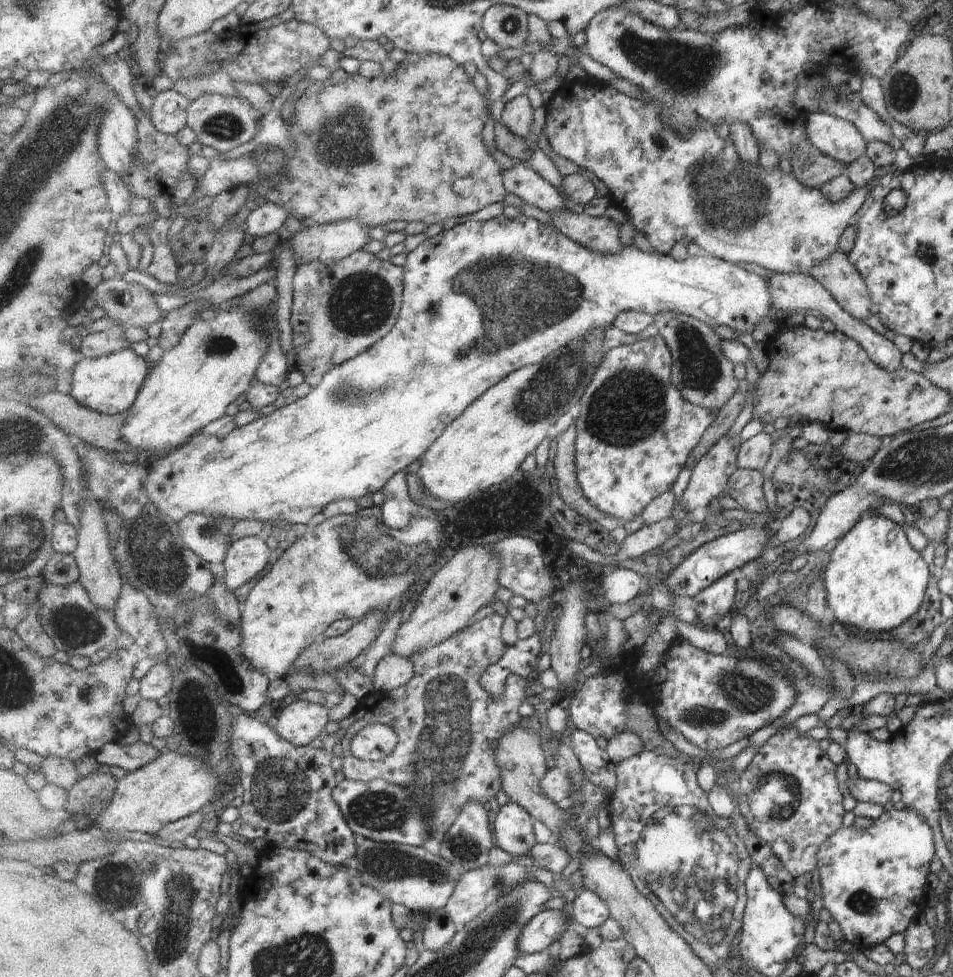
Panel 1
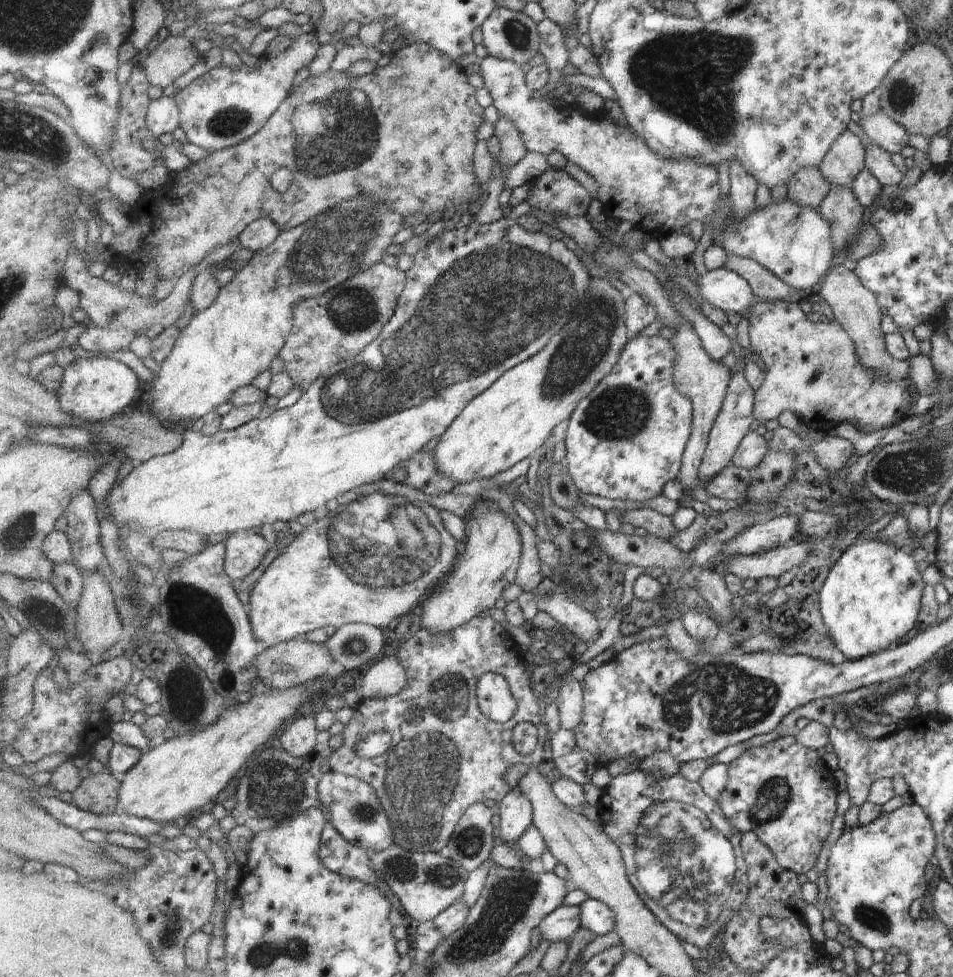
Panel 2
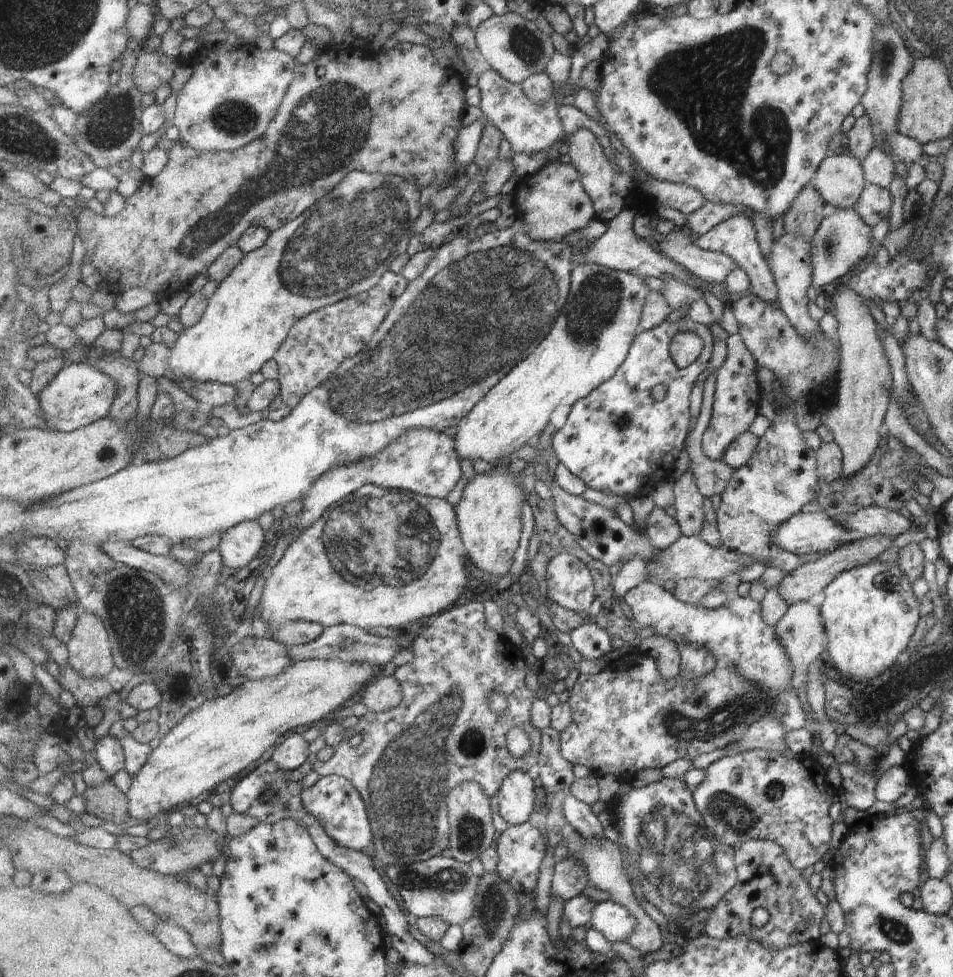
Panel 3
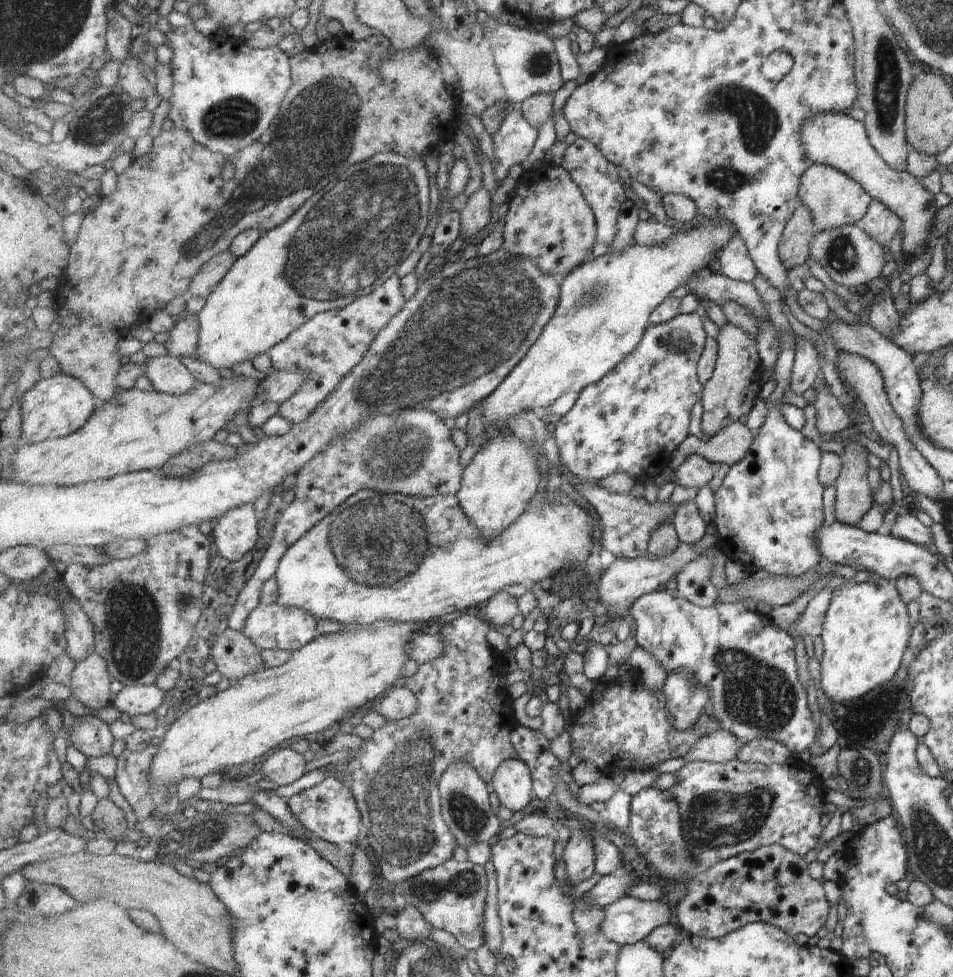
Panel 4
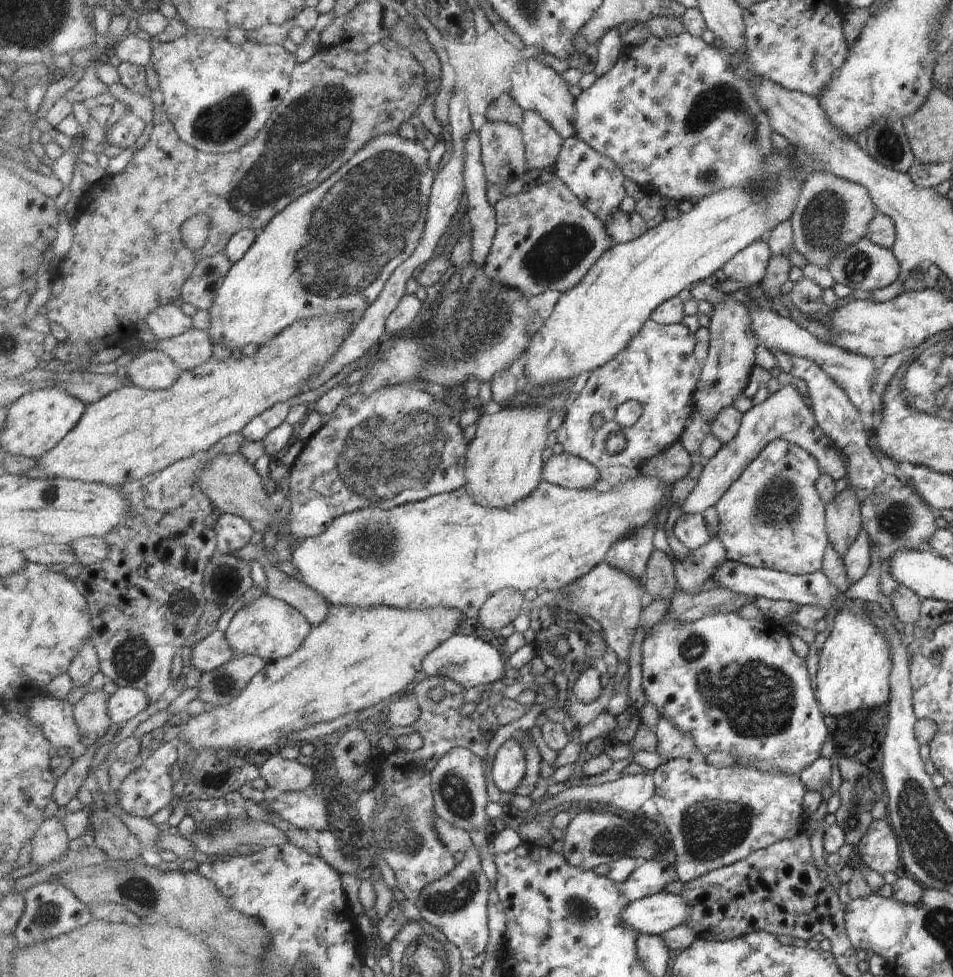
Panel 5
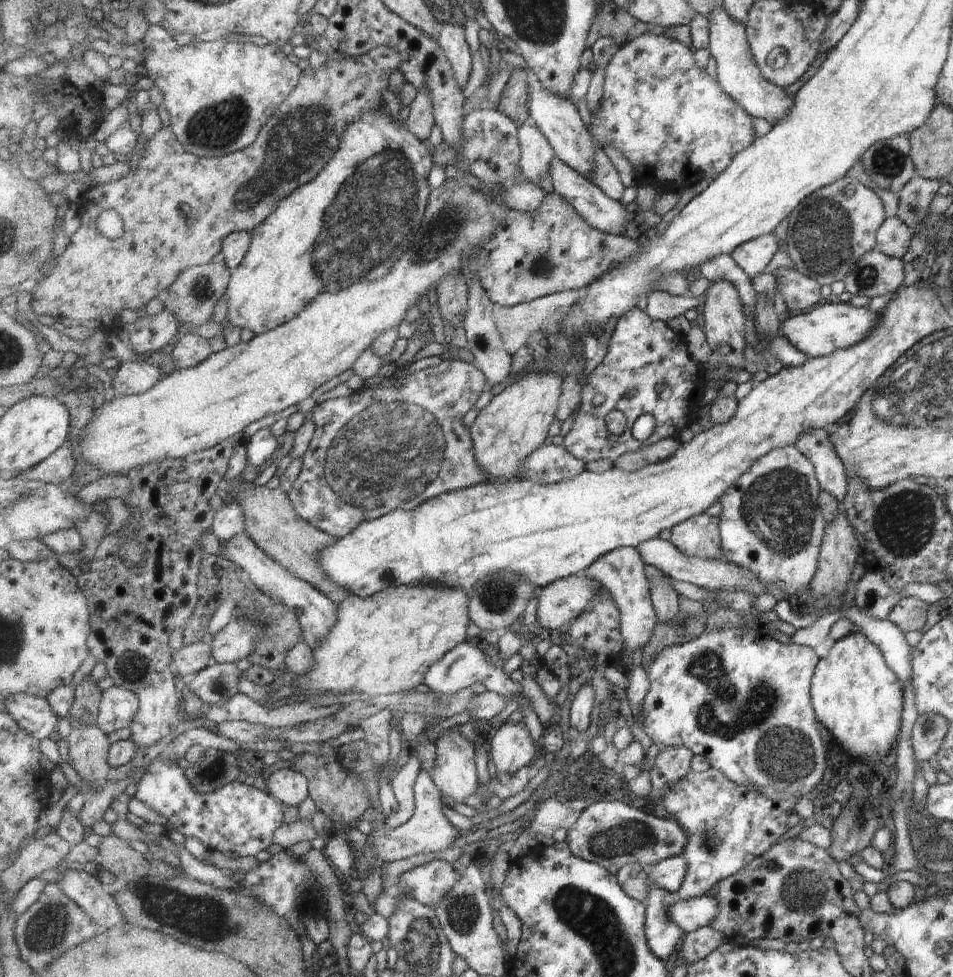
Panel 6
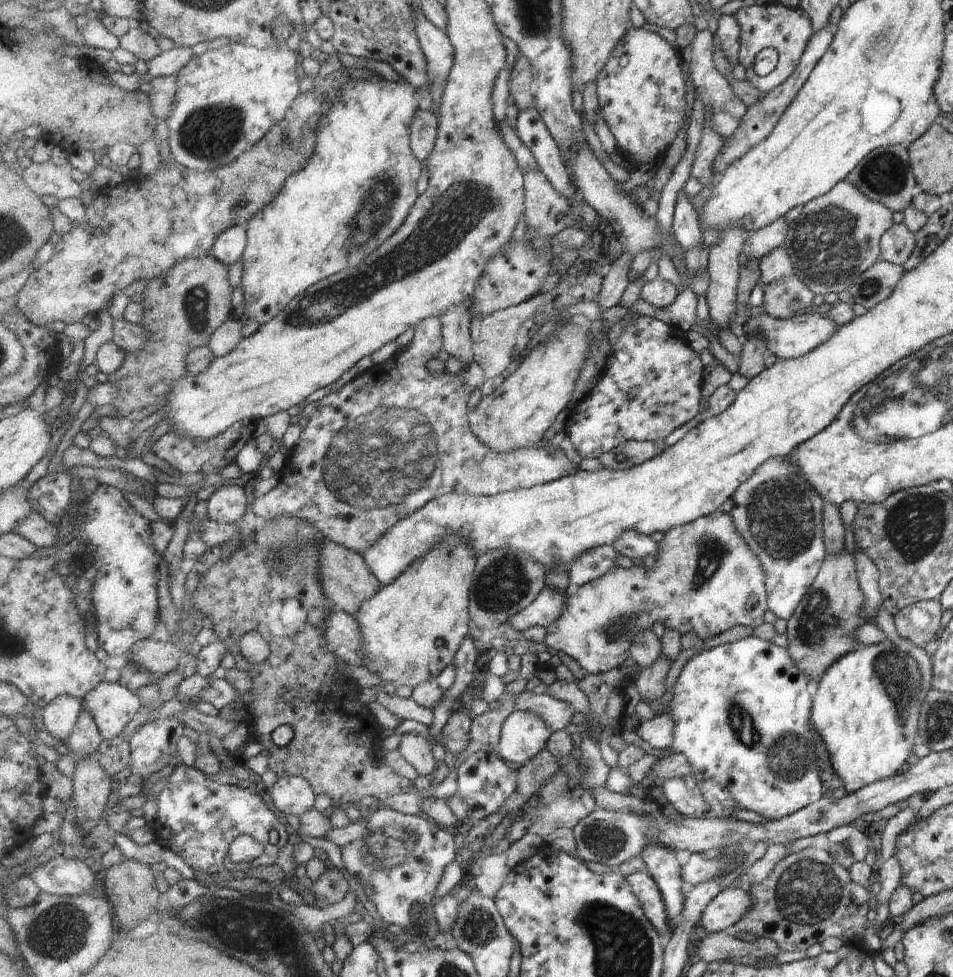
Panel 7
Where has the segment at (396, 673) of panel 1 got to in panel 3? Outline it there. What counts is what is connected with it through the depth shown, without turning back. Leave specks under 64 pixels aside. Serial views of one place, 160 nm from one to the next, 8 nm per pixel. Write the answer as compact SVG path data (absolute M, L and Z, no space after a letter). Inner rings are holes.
M392 669L379 674L364 690L362 702L370 711L386 713L404 701L404 690Z

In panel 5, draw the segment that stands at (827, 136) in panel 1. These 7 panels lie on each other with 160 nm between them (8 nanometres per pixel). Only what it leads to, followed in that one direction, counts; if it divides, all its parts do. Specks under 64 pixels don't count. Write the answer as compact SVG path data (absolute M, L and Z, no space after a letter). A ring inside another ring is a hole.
M815 168L805 178L796 201L796 209L790 217L792 247L809 264L825 269L831 258L841 252L841 248L866 237L867 224L875 214L877 210L865 188Z

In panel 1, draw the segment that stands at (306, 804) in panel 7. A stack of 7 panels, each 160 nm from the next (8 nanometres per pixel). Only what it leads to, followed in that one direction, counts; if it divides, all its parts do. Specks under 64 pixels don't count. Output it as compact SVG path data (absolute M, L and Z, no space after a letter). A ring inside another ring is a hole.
M299 699L281 712L275 730L295 746L302 747L313 742L329 720L330 709Z

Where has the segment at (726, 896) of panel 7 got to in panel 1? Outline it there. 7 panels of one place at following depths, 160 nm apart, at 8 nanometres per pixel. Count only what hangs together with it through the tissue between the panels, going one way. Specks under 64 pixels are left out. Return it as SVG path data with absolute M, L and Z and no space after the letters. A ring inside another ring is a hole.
M587 890L574 899L571 914L576 922L587 929L597 929L612 918L608 903L597 893Z

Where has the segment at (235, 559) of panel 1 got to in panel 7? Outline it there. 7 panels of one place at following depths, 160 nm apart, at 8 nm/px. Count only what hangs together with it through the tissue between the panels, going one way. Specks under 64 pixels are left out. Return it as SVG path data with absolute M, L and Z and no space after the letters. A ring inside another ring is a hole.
M241 486L221 487L207 502L209 519L219 524L237 525L249 510L249 502Z

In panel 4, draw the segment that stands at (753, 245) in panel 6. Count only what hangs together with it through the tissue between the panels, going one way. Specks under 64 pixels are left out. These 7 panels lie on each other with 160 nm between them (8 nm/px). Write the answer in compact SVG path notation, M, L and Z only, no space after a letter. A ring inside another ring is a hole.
M735 235L724 251L719 252L716 269L729 278L748 283L752 283L758 273L748 246L740 235Z

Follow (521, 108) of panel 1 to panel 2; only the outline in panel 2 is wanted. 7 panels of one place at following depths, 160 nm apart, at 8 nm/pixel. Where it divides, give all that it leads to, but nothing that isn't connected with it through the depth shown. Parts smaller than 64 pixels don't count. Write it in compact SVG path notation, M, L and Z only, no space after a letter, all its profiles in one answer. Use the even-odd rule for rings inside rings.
M501 119L497 123L496 135L500 140L500 155L495 158L507 169L512 169L530 151L519 132L518 127L508 119Z

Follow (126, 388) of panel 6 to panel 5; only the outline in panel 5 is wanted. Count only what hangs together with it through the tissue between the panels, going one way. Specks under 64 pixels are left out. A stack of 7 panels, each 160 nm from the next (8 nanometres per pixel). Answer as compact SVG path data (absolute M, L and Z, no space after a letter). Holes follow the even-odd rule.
M155 349L135 354L126 366L128 382L144 390L169 390L181 374L183 370L165 352Z

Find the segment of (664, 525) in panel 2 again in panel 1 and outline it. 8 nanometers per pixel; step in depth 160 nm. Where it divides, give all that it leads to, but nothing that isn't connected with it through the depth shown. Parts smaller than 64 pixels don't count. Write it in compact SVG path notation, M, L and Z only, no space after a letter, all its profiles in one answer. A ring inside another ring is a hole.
M577 418L569 426L565 433L557 437L557 452L554 461L554 474L557 484L557 493L561 498L581 516L592 521L603 518L617 518L597 508L583 492L577 476L575 458L575 443L577 440Z

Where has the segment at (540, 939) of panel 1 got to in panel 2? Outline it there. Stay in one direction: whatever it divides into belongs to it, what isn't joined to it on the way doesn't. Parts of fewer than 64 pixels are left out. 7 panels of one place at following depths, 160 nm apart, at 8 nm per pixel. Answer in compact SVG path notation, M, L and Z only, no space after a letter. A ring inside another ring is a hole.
M561 905L541 921L539 932L549 944L559 940L568 942L581 927L580 905Z

